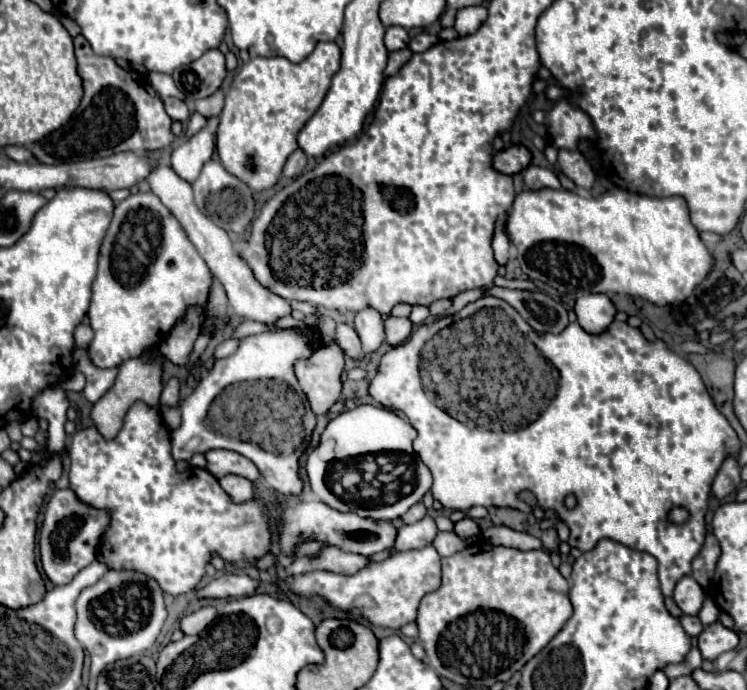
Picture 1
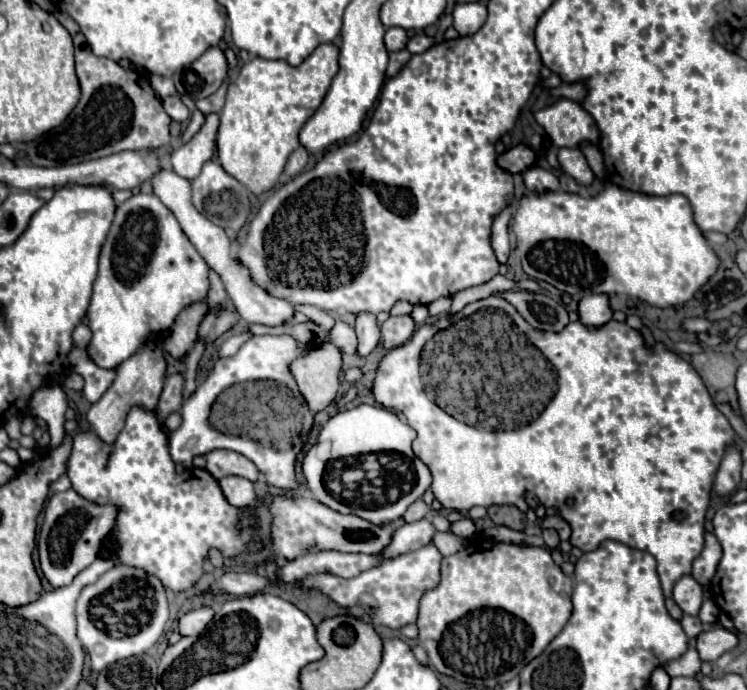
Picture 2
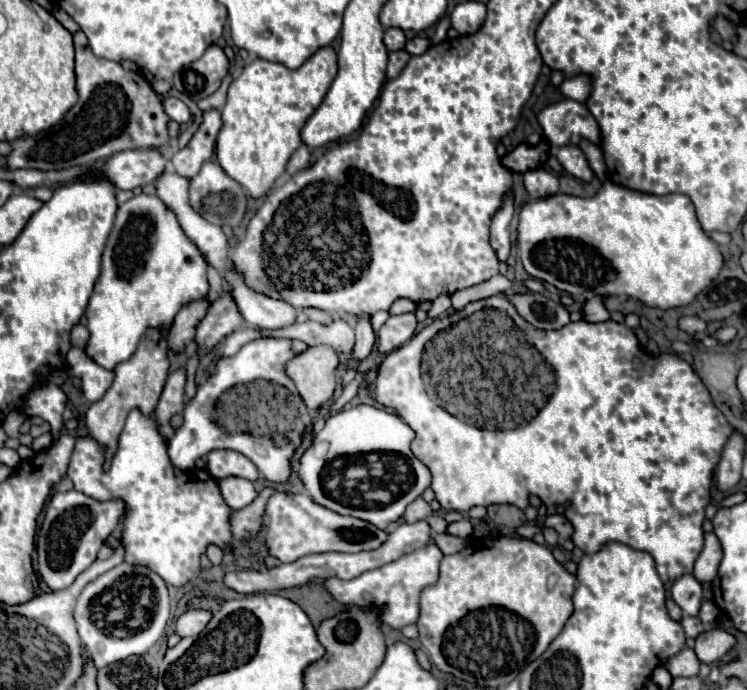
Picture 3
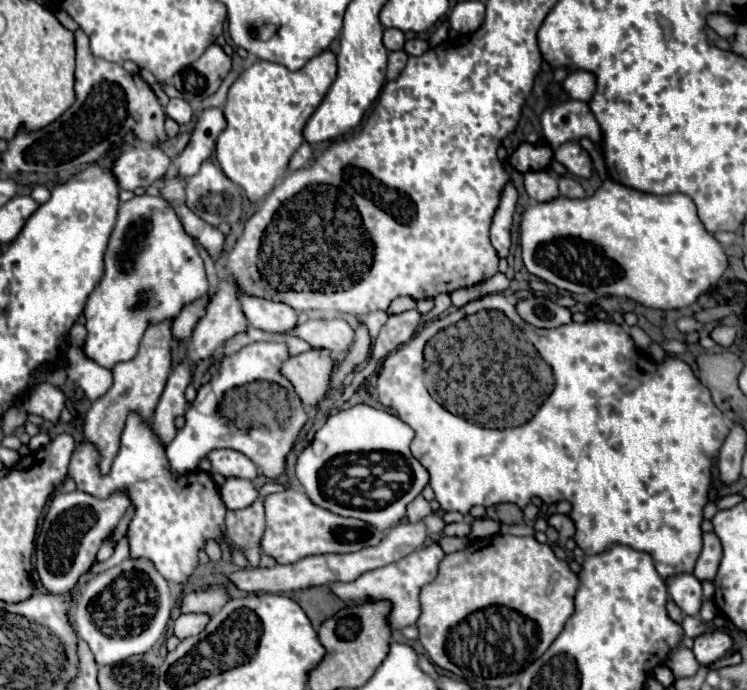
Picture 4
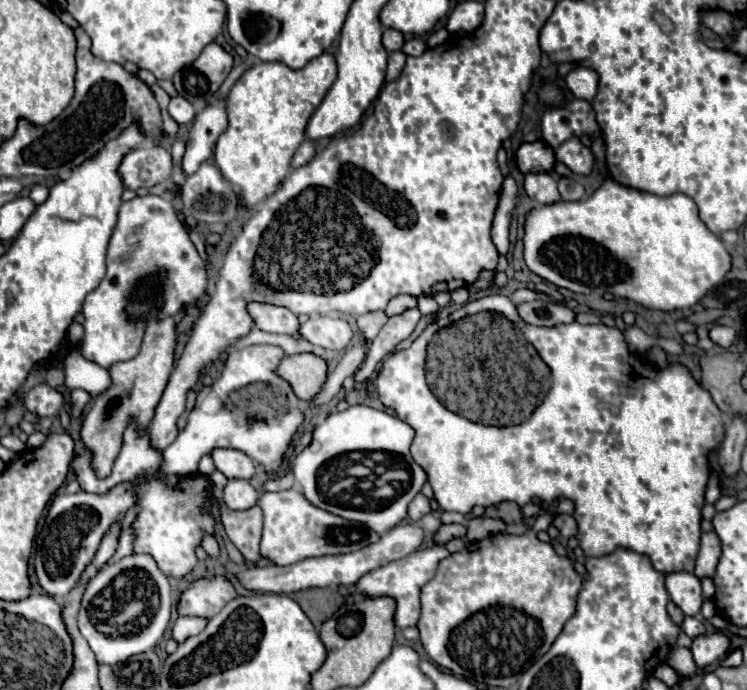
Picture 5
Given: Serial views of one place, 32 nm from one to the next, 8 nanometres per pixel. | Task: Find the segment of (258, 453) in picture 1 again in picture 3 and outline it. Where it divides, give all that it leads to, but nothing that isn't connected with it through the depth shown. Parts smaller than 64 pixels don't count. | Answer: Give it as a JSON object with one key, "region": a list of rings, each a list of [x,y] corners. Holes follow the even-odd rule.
{"region":[[[258,338],[242,346],[238,354],[220,358],[216,372],[184,406],[184,424],[168,442],[172,466],[192,470],[196,460],[210,450],[228,448],[248,456],[266,480],[286,482],[290,478],[290,456],[300,446],[302,432],[310,422],[294,382],[284,374],[284,362],[294,356],[290,340]]]}

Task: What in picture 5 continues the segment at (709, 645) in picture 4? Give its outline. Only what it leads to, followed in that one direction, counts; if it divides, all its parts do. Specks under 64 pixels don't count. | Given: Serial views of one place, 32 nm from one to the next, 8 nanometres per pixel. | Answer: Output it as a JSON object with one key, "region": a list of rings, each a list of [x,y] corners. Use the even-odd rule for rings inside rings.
{"region":[[[714,632],[710,636],[698,636],[698,638],[694,638],[690,650],[692,650],[696,666],[698,668],[706,668],[714,660],[724,656],[728,652],[728,646],[730,646],[730,640],[724,634]]]}

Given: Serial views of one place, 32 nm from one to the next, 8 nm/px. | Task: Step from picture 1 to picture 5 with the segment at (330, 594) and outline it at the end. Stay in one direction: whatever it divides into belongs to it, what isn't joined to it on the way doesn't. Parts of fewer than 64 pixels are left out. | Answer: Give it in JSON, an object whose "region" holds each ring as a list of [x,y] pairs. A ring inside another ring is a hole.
{"region":[[[432,546],[432,548],[426,548],[426,550],[418,550],[402,560],[396,560],[396,562],[390,562],[388,566],[382,566],[380,570],[374,570],[374,572],[368,572],[364,578],[360,578],[360,582],[348,590],[342,588],[342,594],[352,594],[352,592],[358,592],[358,594],[364,594],[364,596],[380,596],[380,594],[388,594],[392,598],[396,598],[396,616],[394,616],[394,622],[398,628],[406,628],[406,626],[416,626],[418,624],[418,618],[420,618],[420,590],[426,582],[430,582],[436,574],[436,566],[442,558],[448,558],[450,552],[442,546]]]}

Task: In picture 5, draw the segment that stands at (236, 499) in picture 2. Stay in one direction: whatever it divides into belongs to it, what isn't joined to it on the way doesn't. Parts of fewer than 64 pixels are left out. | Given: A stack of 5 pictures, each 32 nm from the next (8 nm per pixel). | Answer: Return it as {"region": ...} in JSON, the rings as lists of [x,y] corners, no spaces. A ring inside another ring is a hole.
{"region":[[[228,480],[224,488],[224,502],[230,510],[248,510],[258,502],[258,492],[248,480]]]}

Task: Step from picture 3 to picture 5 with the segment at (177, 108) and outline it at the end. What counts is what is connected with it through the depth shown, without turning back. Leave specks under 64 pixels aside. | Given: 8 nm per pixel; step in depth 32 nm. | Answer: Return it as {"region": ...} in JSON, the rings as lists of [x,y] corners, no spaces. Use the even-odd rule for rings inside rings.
{"region":[[[182,96],[170,98],[168,112],[170,112],[170,116],[172,116],[178,124],[190,124],[190,122],[194,120],[194,116],[196,116],[194,106],[192,106],[186,98],[182,98]]]}

